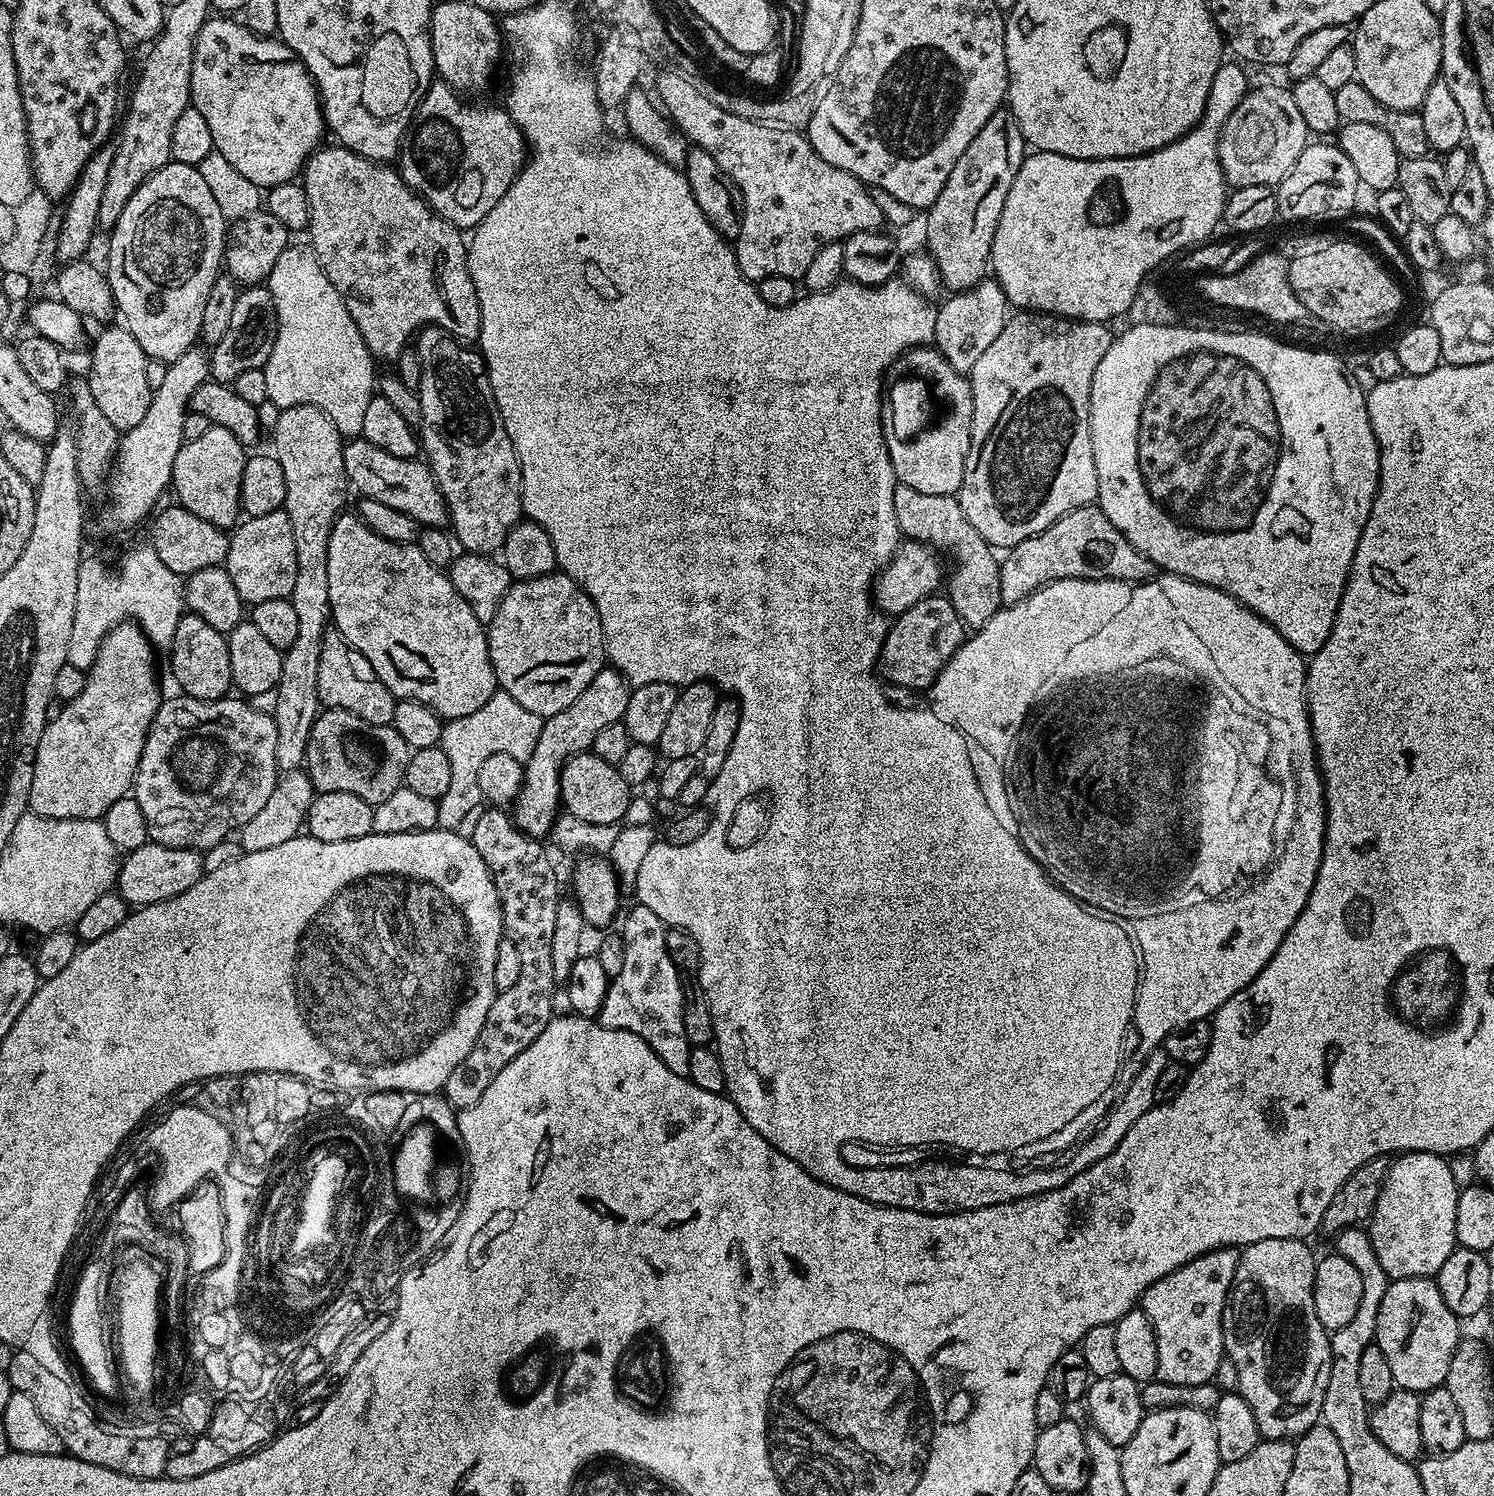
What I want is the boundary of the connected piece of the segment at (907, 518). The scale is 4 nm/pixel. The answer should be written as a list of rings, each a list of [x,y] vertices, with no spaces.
[[[897,483],[894,490],[894,514],[898,518],[901,533],[907,539],[927,544],[937,553],[943,554],[945,557],[948,555],[952,559],[953,572],[952,577],[949,580],[947,577],[946,580],[946,595],[969,629],[975,630],[982,627],[991,616],[1000,611],[1002,607],[1000,602],[1000,560],[992,545],[986,543],[982,534],[978,534],[978,530],[974,530],[974,526],[970,526],[966,514],[962,514],[962,506],[956,496],[922,494],[922,490],[914,490],[914,486]]]

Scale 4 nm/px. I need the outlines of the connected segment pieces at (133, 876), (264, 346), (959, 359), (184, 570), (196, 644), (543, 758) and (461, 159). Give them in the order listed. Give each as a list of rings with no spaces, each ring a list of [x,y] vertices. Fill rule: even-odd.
[[[149,842],[121,859],[115,887],[129,906],[157,904],[190,890],[190,886],[194,886],[194,882],[198,882],[205,871],[203,855],[192,848],[175,848]]]
[[[267,286],[245,287],[234,303],[234,314],[231,315],[226,334],[220,342],[211,345],[211,379],[219,384],[231,385],[246,370],[263,369],[264,363],[270,358],[270,350],[274,350],[277,334],[278,318],[271,290]]]
[[[985,278],[965,292],[957,292],[947,297],[944,305],[936,308],[934,322],[934,347],[954,366],[954,370],[971,373],[974,362],[978,362],[989,346],[1002,334],[1010,315],[1010,305],[1002,286],[994,278]]]
[[[179,506],[163,508],[161,507],[151,517],[150,547],[158,554],[158,558],[162,558],[162,563],[169,570],[174,570],[174,574],[187,578],[198,570],[219,568],[223,565],[230,539],[229,533],[225,529],[214,526],[214,522],[206,522],[206,518],[198,518],[198,514],[190,514],[190,510],[185,508]]]
[[[191,614],[181,616],[178,630],[174,630],[171,652],[172,676],[183,695],[199,700],[222,700],[233,691],[228,637],[214,630],[210,622],[202,622],[202,618]]]
[[[605,666],[598,674],[594,674],[594,682],[574,698],[566,710],[547,717],[544,724],[539,725],[534,736],[530,758],[523,761],[524,781],[522,790],[514,801],[514,819],[528,836],[544,838],[552,831],[558,813],[561,811],[560,802],[560,767],[569,756],[577,756],[579,752],[589,751],[594,738],[610,722],[624,719],[626,702],[630,702],[630,685],[621,672],[611,666]]]
[[[433,82],[426,90],[422,102],[416,108],[416,113],[413,114],[411,122],[408,123],[408,131],[404,133],[404,140],[400,143],[400,154],[398,157],[398,171],[400,177],[402,177],[402,179],[409,184],[439,216],[446,218],[455,228],[461,230],[475,229],[476,225],[483,222],[486,218],[486,214],[490,214],[490,210],[494,210],[498,198],[502,198],[502,194],[506,194],[506,190],[509,186],[516,181],[516,175],[524,169],[525,163],[530,155],[528,141],[524,139],[522,130],[514,122],[514,118],[508,112],[507,107],[500,106],[500,108],[495,108],[492,104],[471,104],[468,100],[471,99],[465,98],[461,93],[457,92],[456,89],[451,88],[449,84]]]

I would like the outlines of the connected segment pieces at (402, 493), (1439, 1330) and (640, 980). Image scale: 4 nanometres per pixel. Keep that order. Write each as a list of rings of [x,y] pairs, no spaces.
[[[352,438],[344,446],[344,465],[349,485],[355,491],[357,488],[361,497],[402,510],[402,514],[414,518],[417,525],[426,528],[444,528],[449,523],[444,496],[423,459],[394,458],[394,454],[386,454],[386,450],[374,446],[374,442]]]
[[[1419,1276],[1391,1281],[1382,1298],[1382,1306],[1378,1306],[1378,1326],[1374,1342],[1382,1350],[1382,1354],[1386,1354],[1386,1362],[1390,1362],[1390,1374],[1394,1374],[1396,1388],[1423,1394],[1431,1388],[1441,1387],[1450,1370],[1451,1359],[1462,1341],[1460,1324],[1461,1317],[1454,1315],[1450,1306],[1446,1306],[1446,1298],[1442,1298],[1435,1279]]]
[[[639,902],[633,903],[633,908],[626,912],[622,927],[626,946],[622,971],[608,981],[606,1002],[598,1022],[610,1030],[630,1030],[630,1034],[638,1034],[674,1074],[687,1076],[694,1045],[686,1038],[682,972],[667,953],[666,926],[654,910],[646,910]]]

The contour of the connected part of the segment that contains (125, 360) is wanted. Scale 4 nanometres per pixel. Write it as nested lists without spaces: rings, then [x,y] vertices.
[[[123,326],[106,329],[92,348],[92,365],[86,373],[90,394],[94,394],[94,402],[98,402],[102,415],[121,434],[138,426],[138,422],[146,418],[146,410],[150,410],[154,390],[150,382],[146,382],[148,361],[149,358],[142,346],[134,342],[134,334],[130,334]]]

